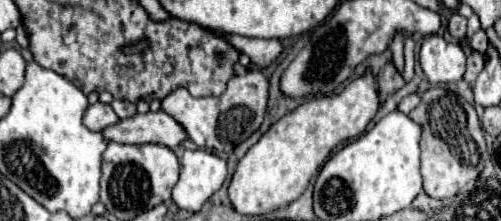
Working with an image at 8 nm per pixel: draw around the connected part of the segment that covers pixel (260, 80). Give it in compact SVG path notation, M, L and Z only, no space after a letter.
M252 70L246 76L234 76L220 98L194 98L186 88L178 88L162 100L162 110L176 118L188 132L188 138L200 148L232 152L240 142L260 128L266 114L268 88L268 78L260 70Z

